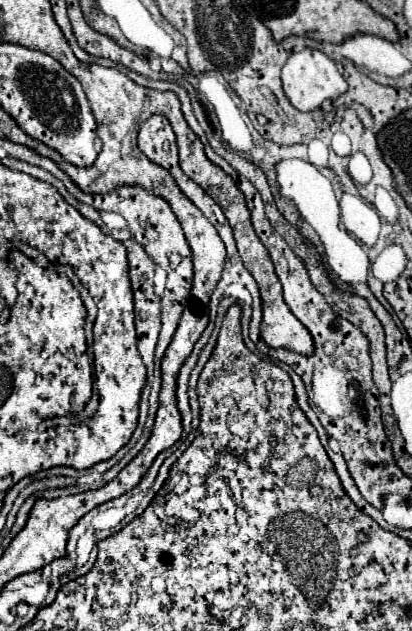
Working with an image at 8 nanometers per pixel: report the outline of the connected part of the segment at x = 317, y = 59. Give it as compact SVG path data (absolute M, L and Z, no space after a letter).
M305 49L301 53L293 53L283 67L281 81L283 81L283 91L285 91L287 99L299 111L319 109L323 101L327 101L327 99L335 101L339 95L343 95L347 91L347 81L337 71L335 61L331 61L325 53L321 53L317 49Z

